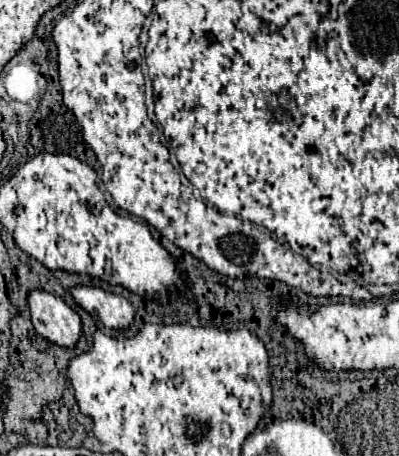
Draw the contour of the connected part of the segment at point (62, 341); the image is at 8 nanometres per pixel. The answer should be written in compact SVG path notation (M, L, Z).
M44 291L28 295L30 315L36 331L58 347L72 349L82 337L82 321L78 313L68 307L60 297Z

